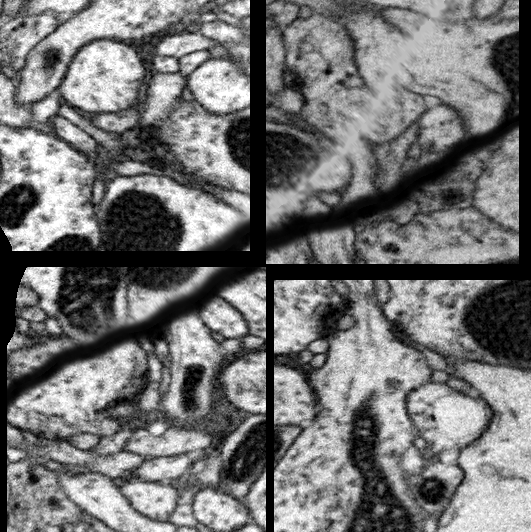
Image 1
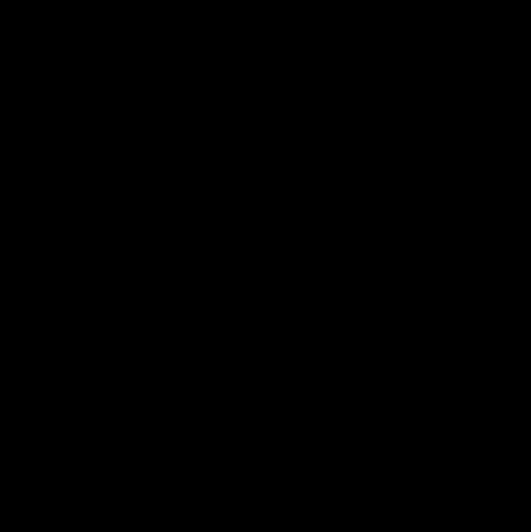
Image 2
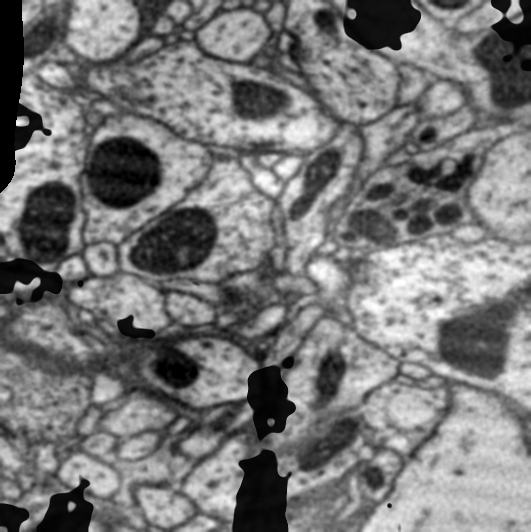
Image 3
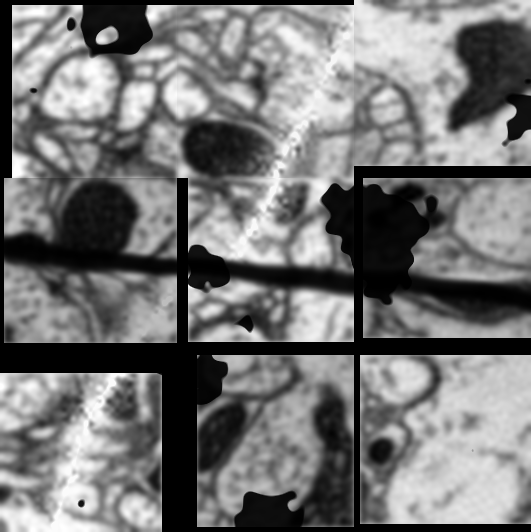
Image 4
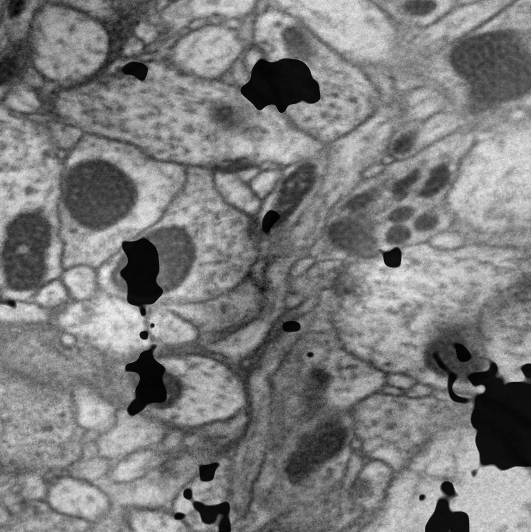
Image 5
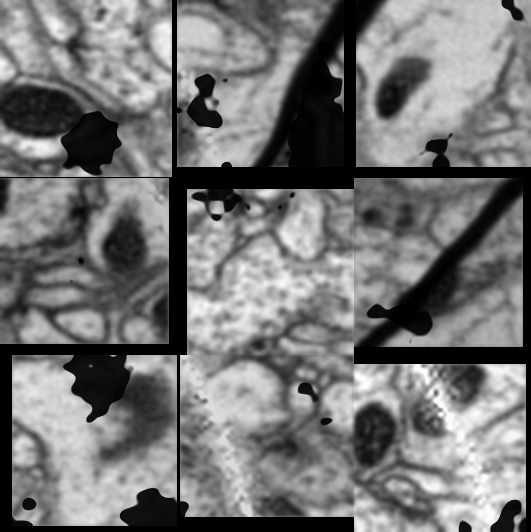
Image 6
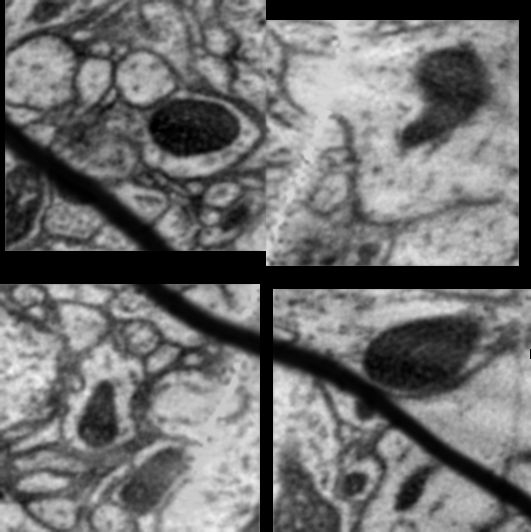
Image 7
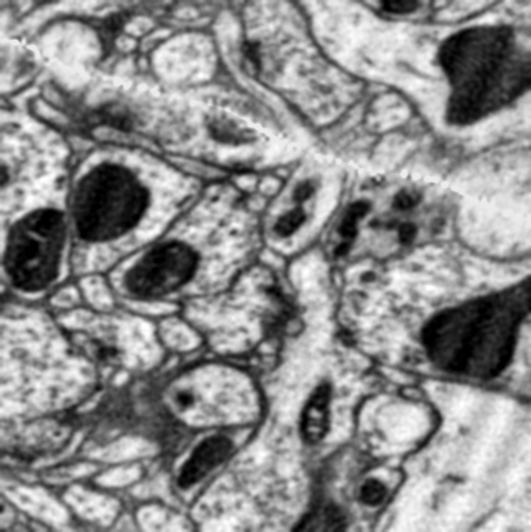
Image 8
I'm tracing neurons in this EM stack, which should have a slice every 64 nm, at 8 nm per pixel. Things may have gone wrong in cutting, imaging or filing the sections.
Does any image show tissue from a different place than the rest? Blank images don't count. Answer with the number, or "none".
none

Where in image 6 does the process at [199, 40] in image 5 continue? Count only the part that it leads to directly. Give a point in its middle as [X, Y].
[346, 409]

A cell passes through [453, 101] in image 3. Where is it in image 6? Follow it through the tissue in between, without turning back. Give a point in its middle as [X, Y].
[24, 451]

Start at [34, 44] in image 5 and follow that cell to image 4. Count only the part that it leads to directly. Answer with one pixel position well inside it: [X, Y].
[84, 88]

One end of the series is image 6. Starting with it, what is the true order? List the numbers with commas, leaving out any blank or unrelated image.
6, 7, 4, 1, 8, 3, 5

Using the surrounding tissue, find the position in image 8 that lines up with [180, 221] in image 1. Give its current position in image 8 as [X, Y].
[148, 192]

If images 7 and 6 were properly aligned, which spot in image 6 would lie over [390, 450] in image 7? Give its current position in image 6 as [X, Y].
[361, 54]

